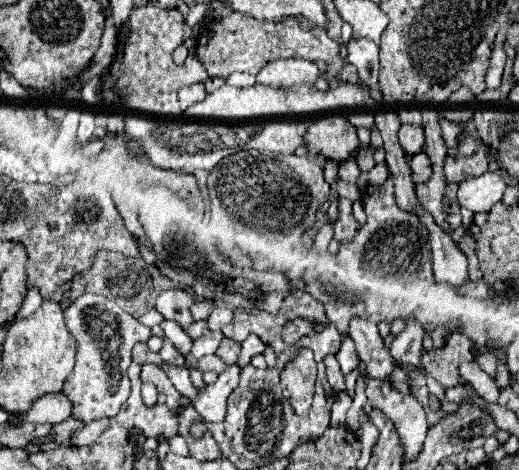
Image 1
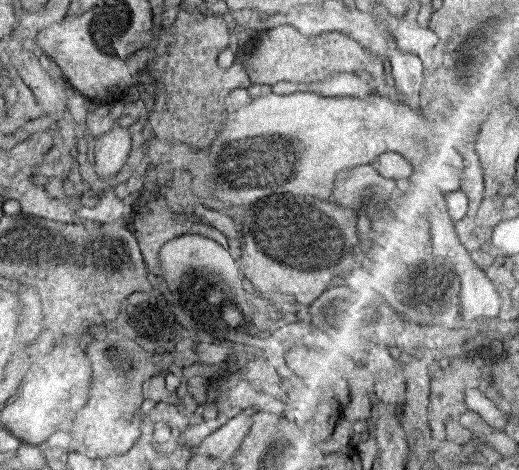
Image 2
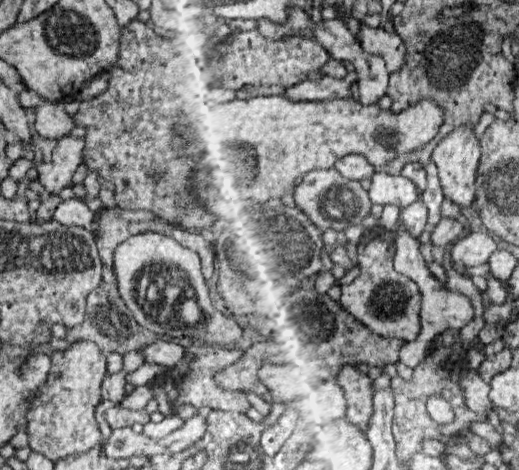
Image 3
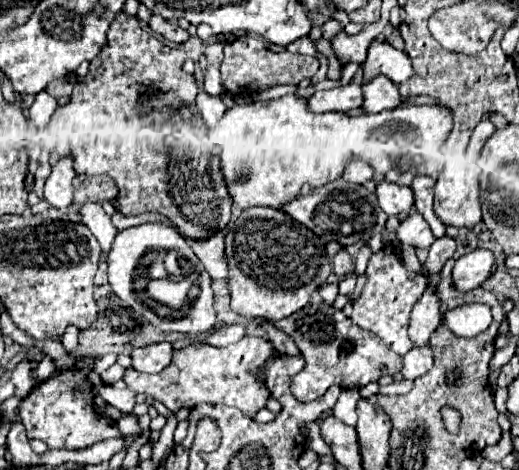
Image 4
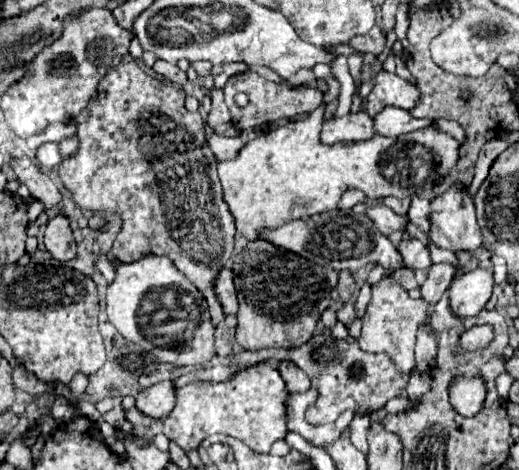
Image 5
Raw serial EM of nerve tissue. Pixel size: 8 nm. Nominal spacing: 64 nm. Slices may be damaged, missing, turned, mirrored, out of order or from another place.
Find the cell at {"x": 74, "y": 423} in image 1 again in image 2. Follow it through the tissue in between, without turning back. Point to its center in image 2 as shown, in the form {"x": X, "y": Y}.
{"x": 63, "y": 464}

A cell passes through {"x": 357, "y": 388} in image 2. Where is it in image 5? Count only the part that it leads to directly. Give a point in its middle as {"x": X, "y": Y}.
{"x": 359, "y": 429}

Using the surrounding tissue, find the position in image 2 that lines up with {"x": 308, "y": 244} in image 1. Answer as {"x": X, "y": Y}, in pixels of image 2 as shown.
{"x": 339, "y": 282}

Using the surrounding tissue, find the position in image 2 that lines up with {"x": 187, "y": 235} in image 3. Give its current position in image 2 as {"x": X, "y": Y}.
{"x": 217, "y": 216}

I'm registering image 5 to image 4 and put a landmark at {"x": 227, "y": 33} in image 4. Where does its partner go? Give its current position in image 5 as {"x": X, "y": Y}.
{"x": 228, "y": 67}

